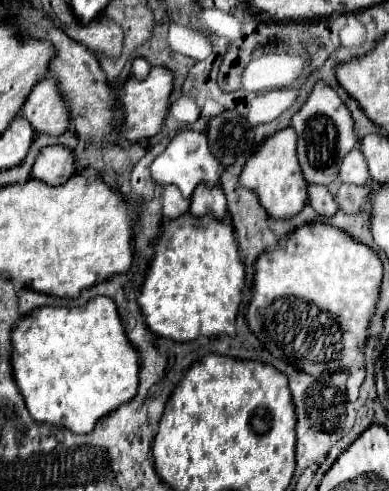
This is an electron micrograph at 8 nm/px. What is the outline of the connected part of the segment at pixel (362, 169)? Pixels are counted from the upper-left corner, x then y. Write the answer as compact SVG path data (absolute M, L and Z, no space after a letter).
M359 149L351 151L351 155L347 155L341 163L341 181L345 183L355 183L355 185L363 185L371 179L369 169L367 169L367 161L363 157L363 153Z

